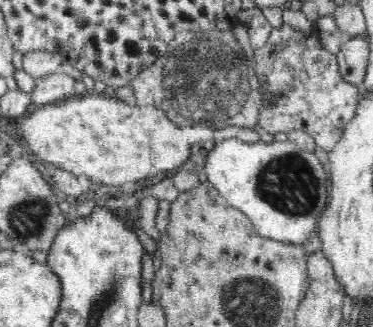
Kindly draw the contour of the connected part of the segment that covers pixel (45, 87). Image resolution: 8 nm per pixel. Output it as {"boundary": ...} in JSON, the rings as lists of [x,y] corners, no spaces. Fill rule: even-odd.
{"boundary":[[[61,70],[43,75],[36,79],[35,87],[31,89],[30,97],[39,106],[56,103],[73,96],[74,78]]]}

